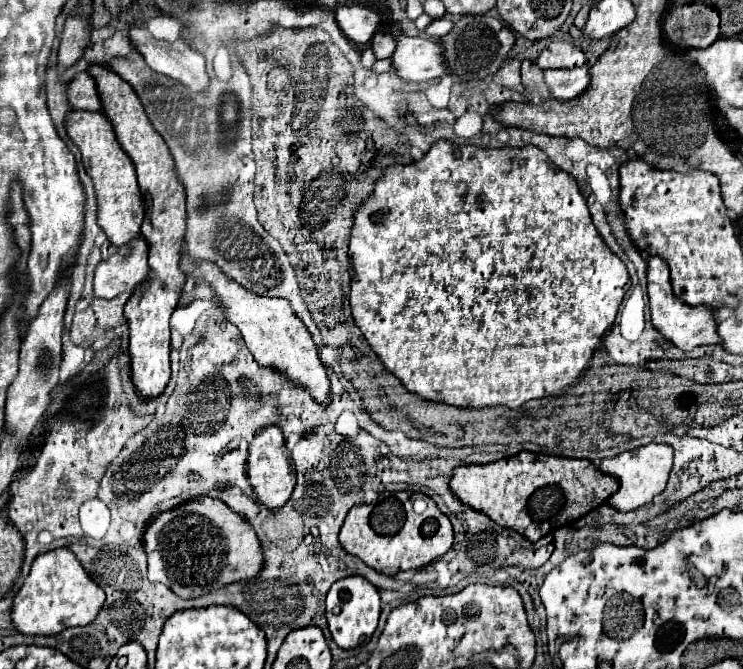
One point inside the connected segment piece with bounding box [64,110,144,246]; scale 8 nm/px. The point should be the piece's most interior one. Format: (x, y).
(120, 211)

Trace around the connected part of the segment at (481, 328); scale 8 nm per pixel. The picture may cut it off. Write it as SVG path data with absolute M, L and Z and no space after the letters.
M438 140L422 160L408 166L390 166L376 182L372 196L354 214L350 260L352 314L356 314L358 328L382 360L384 368L392 372L408 392L460 408L518 408L528 400L556 396L564 388L572 386L594 356L594 350L602 342L604 334L614 326L618 306L630 288L626 264L604 244L590 218L586 198L580 194L578 184L566 172L556 172L556 166L536 146L480 148Z

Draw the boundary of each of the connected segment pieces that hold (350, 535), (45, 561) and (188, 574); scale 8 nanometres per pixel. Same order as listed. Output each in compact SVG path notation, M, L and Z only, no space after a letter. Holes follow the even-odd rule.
M382 492L374 502L354 506L340 530L340 544L352 556L358 556L370 568L394 576L398 570L418 570L442 558L454 542L448 516L444 516L432 498L420 492ZM424 500L426 510L416 514L414 502Z
M56 548L40 554L34 560L24 586L14 598L12 622L20 634L52 636L62 632L64 628L86 626L94 622L98 610L102 608L102 602L102 588L96 586L96 582L82 570L78 558L74 558L68 548Z
M194 498L162 512L144 534L150 582L166 584L180 598L214 594L222 586L250 580L262 572L264 554L254 528L222 500Z

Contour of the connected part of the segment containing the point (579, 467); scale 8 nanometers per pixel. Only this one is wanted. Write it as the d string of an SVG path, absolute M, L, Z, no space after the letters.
M518 452L492 464L458 466L452 470L448 486L460 502L486 514L496 524L520 532L530 542L538 542L550 534L550 528L554 532L556 528L572 524L604 504L618 490L618 482L602 474L590 460L534 452Z

